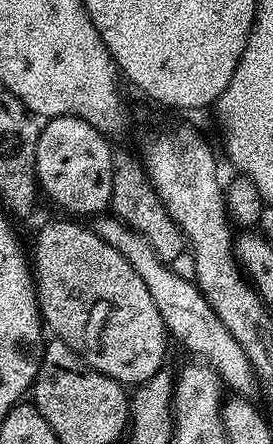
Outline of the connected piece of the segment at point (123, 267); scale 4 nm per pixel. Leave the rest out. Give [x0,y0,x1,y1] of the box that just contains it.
[31,220,171,386]

